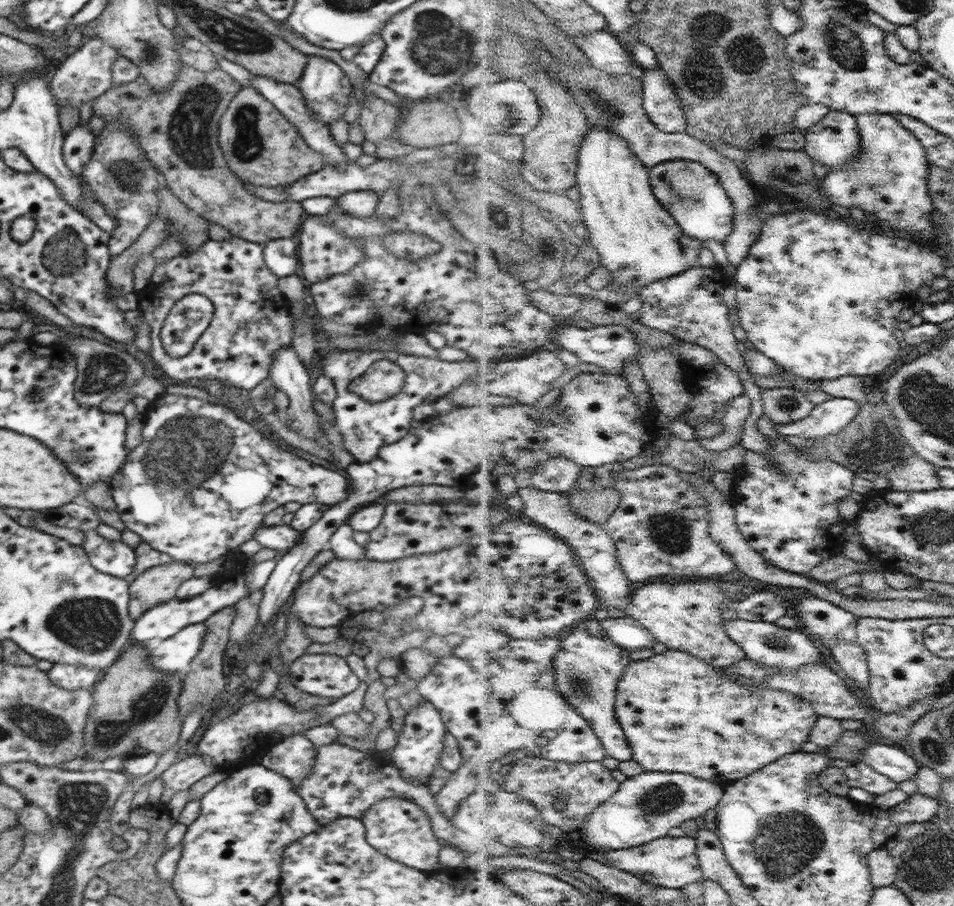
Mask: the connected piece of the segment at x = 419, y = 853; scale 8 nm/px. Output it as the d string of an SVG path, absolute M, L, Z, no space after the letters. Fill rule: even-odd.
M382 799L368 808L360 819L366 829L367 843L384 856L419 871L433 870L433 866L439 862L440 849L444 843L433 833L426 812L408 799Z

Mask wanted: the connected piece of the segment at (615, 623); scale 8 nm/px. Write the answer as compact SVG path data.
M634 617L607 618L599 622L602 630L612 637L623 648L634 650L653 649L657 636Z

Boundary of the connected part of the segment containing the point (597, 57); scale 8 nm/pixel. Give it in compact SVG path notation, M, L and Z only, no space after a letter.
M610 30L584 35L577 40L577 43L596 67L609 74L633 73L632 66L636 63L632 59L631 52L626 49L623 42L620 42L616 34L610 34Z

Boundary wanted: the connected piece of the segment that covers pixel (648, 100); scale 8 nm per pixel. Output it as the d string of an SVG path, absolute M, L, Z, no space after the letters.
M662 68L642 69L639 73L645 82L645 109L650 118L664 132L686 133L689 120L674 81Z

